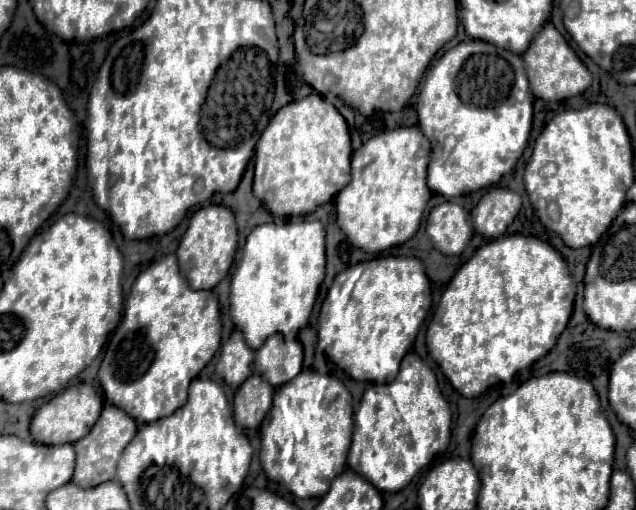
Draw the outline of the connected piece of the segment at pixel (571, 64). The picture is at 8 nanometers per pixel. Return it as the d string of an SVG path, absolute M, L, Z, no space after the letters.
M547 23L531 41L529 49L523 55L527 79L531 85L531 91L535 97L545 101L563 101L575 95L581 95L591 85L591 73L581 63L581 59L575 55L575 51L569 47L565 37L553 27L553 23Z

